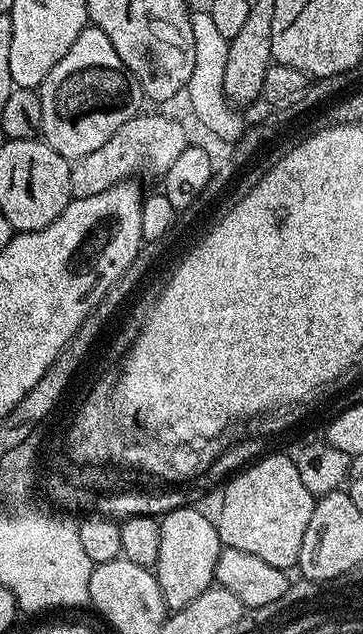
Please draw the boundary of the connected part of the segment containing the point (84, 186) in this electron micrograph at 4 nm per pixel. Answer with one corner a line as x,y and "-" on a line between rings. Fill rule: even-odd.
138,112
107,144
95,148
95,152
87,152
87,156
76,159
70,165
71,192
73,198
86,198
87,196
99,196
99,192
107,192
120,182
128,182
133,174
145,173
149,178
160,179
175,164
179,152
183,152
187,145
185,130
173,118
165,114
145,114

